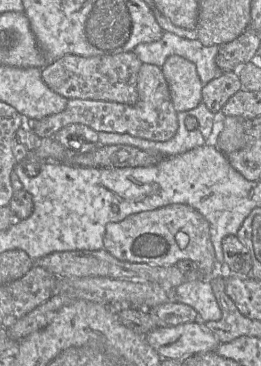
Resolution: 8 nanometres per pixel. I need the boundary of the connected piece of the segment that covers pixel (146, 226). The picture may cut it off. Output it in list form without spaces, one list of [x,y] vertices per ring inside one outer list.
[[[169,204],[130,214],[120,222],[109,222],[105,227],[103,244],[104,250],[128,262],[170,266],[179,260],[192,260],[200,277],[209,277],[215,262],[209,222],[198,210],[186,204]]]

